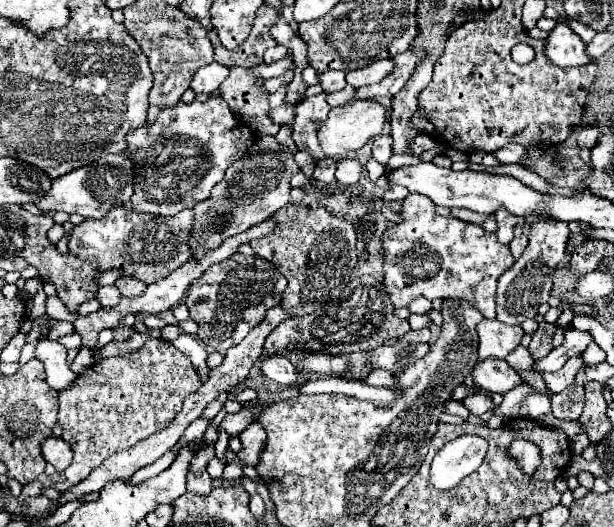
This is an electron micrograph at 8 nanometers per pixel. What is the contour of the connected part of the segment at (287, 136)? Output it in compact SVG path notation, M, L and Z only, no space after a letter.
M283 125L275 137L277 137L279 143L283 143L291 153L295 154L298 151L293 138L291 138L291 127L289 127L289 125Z

